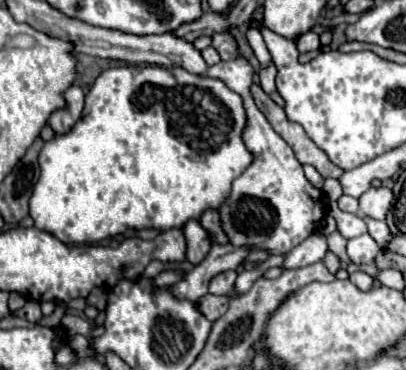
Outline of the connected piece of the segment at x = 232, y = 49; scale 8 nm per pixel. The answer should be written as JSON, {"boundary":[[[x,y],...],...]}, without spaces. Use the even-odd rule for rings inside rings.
{"boundary":[[[214,34],[212,36],[212,46],[220,52],[220,56],[222,56],[222,60],[232,60],[232,58],[236,58],[236,54],[238,54],[238,48],[236,48],[236,42],[234,42],[234,38],[232,38],[232,34]]]}

